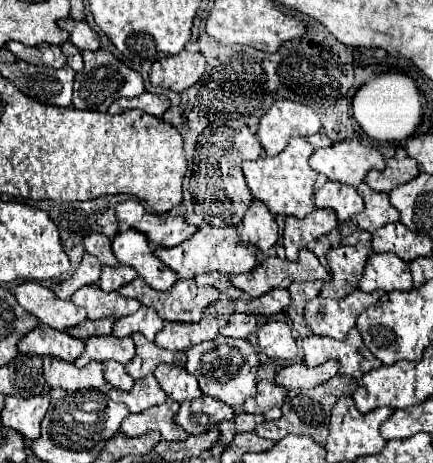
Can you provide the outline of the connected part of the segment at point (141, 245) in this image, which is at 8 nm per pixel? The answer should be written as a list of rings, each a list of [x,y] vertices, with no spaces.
[[[135,230],[119,232],[113,238],[113,254],[121,264],[133,266],[155,290],[169,290],[177,280],[177,274],[163,266],[163,262],[153,254],[145,234],[137,234]]]

